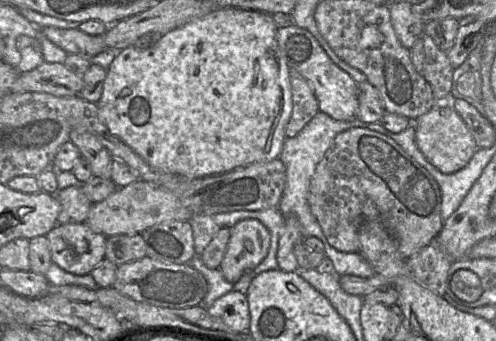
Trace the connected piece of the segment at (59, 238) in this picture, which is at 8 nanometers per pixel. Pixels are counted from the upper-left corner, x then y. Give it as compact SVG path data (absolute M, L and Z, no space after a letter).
M86 223L57 224L46 237L52 262L68 273L80 276L90 274L105 259L107 237L94 232Z

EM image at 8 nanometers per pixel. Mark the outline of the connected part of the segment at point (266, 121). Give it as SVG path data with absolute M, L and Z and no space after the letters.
M225 7L168 32L158 41L148 41L147 38L137 41L135 45L120 51L108 69L103 95L97 103L101 120L112 134L123 140L150 167L188 179L221 175L239 167L279 158L286 140L285 128L291 117L293 102L290 68L278 44L278 28L279 25L270 14Z

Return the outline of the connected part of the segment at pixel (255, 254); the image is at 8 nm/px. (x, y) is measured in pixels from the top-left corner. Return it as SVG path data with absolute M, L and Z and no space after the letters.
M245 219L230 229L230 239L219 269L224 278L237 283L267 256L271 243L269 230L256 219Z

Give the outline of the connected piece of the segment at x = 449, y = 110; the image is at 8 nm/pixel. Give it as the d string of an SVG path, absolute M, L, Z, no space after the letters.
M434 106L412 121L412 125L415 127L415 142L418 149L444 174L452 174L466 167L478 149L471 132L453 107Z

